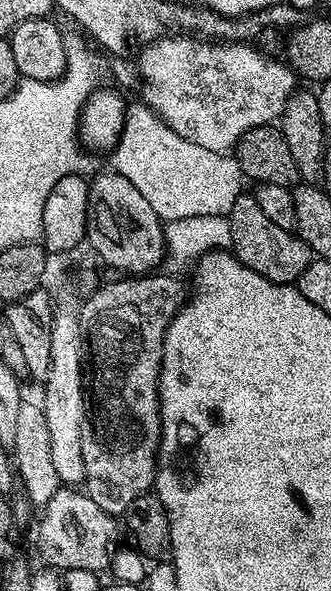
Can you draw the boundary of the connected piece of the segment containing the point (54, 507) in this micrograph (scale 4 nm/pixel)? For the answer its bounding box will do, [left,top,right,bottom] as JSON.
[38,488,118,572]

